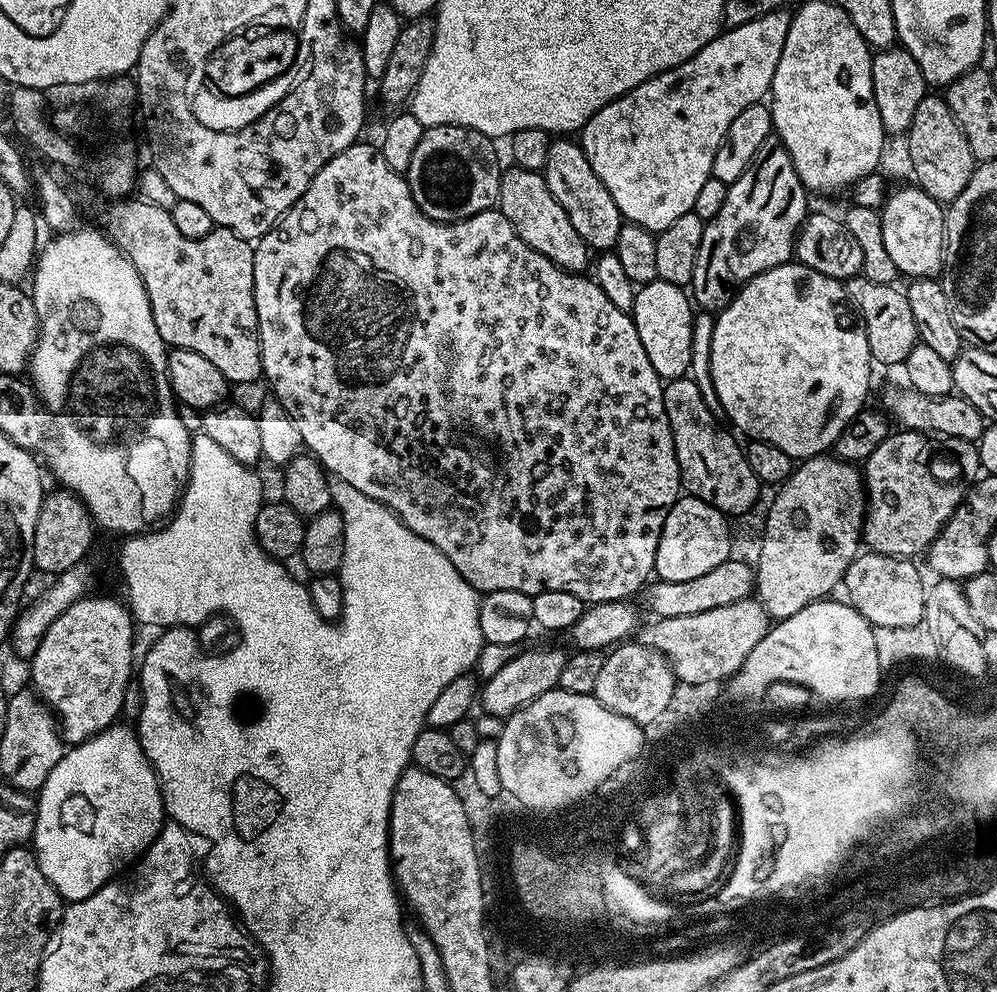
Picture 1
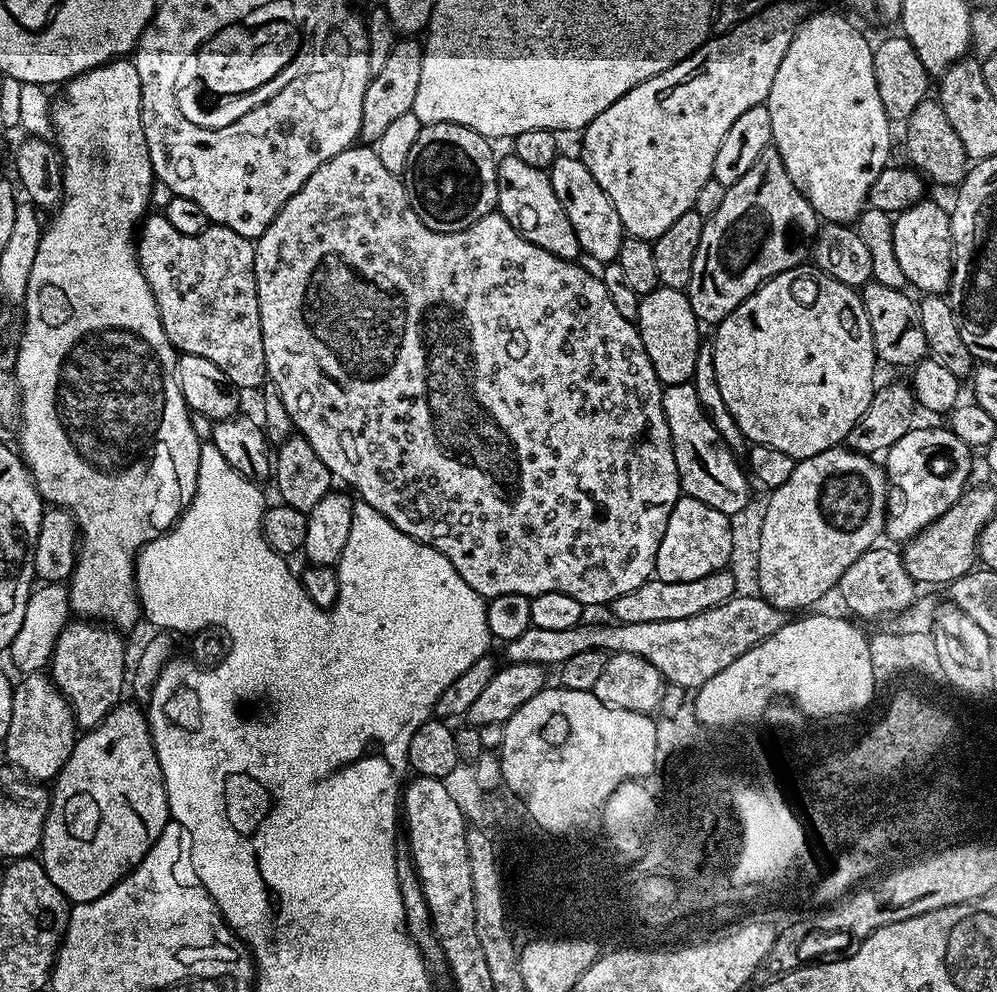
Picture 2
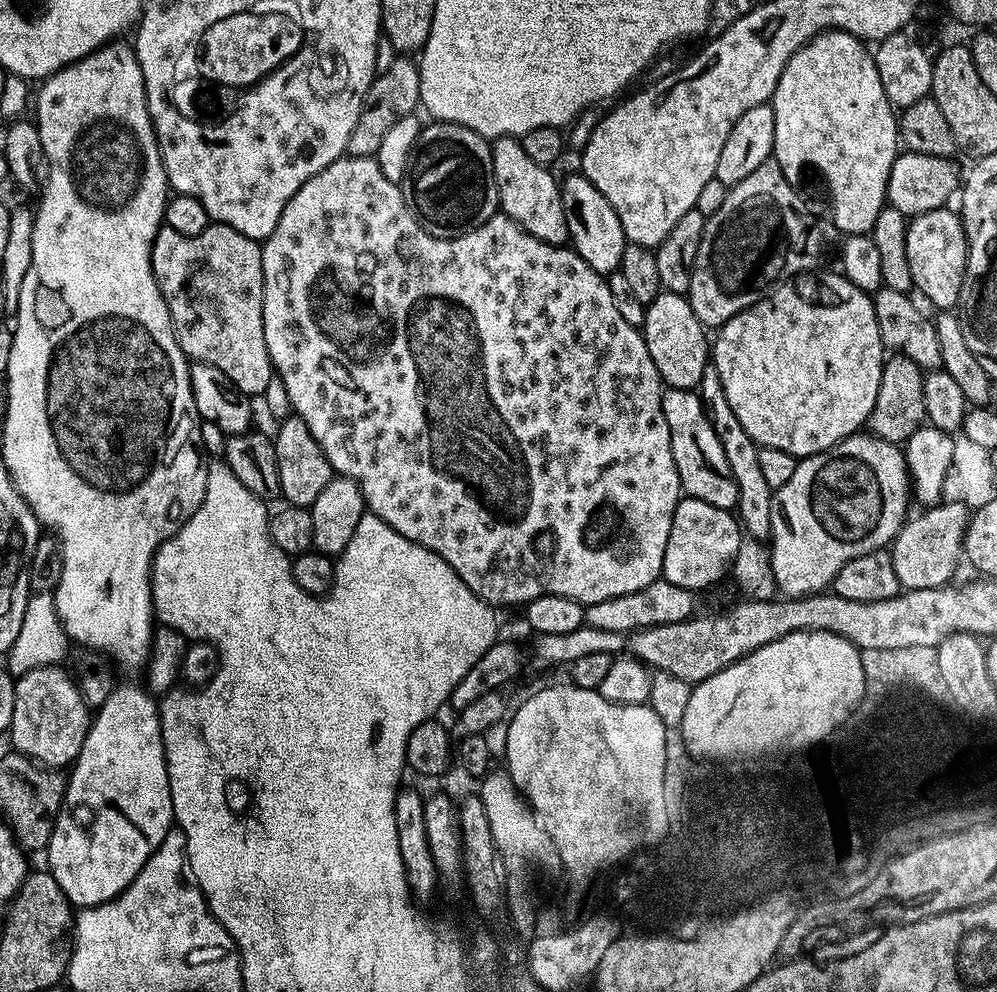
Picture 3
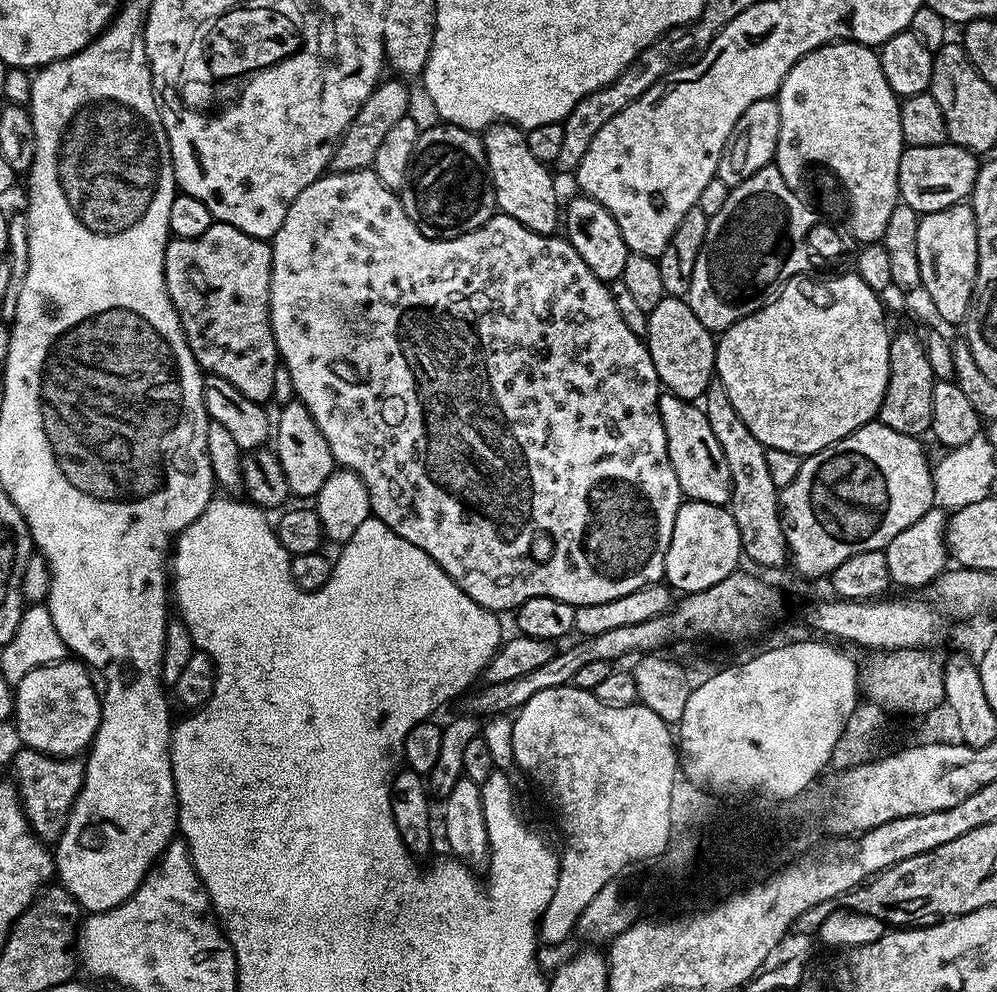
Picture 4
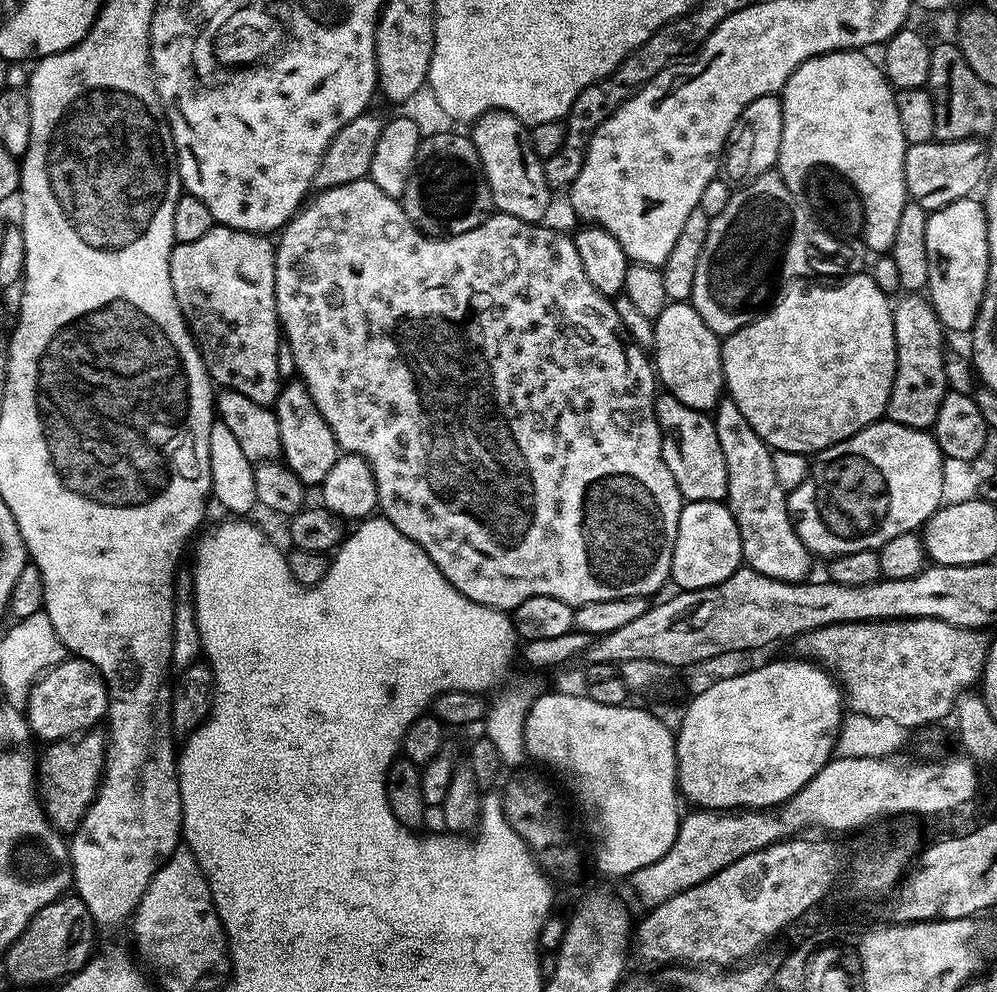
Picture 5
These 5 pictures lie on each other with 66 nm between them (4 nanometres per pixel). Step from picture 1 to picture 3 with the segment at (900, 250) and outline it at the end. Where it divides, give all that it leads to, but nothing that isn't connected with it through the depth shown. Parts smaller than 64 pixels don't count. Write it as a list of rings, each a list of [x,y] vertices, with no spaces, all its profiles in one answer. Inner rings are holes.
[[[945,206],[938,210],[930,210],[921,216],[913,216],[908,221],[906,230],[906,258],[910,261],[910,278],[915,291],[921,292],[936,310],[952,310],[959,305],[962,294],[962,282],[966,270],[966,258],[968,257],[968,239],[964,223],[960,220],[959,211]]]

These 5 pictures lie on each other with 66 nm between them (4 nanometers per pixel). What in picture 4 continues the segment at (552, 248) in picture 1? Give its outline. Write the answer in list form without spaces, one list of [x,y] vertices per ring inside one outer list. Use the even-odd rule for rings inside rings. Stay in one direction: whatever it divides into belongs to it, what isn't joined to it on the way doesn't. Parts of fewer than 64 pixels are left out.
[[[501,122],[483,129],[484,153],[488,163],[488,177],[496,187],[496,206],[503,215],[522,222],[530,230],[543,236],[553,235],[562,220],[562,204],[556,201],[556,184],[549,165],[538,162],[526,147],[525,129]]]

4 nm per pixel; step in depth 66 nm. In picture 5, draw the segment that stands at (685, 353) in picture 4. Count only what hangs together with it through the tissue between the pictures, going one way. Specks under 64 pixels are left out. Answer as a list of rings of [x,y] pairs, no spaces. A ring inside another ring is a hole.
[[[688,302],[668,303],[666,310],[662,310],[662,314],[658,314],[652,329],[654,330],[654,371],[659,383],[663,387],[664,384],[668,387],[665,388],[667,395],[678,398],[678,402],[682,402],[694,410],[711,413],[726,392],[724,367],[720,353],[721,337],[717,336],[714,330],[710,330],[710,326],[706,326],[706,322],[702,322],[698,310]]]

